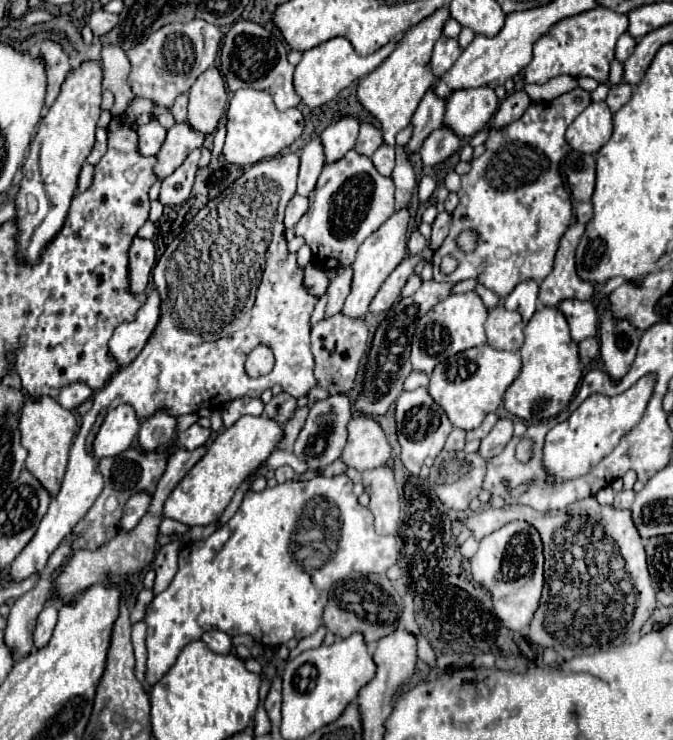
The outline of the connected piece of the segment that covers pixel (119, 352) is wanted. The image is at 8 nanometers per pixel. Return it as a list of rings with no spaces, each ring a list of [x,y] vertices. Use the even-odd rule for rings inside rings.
[[[151,289],[135,321],[121,323],[109,341],[109,351],[113,353],[113,357],[117,357],[119,365],[131,363],[141,353],[141,349],[145,347],[147,339],[151,337],[153,329],[159,323],[159,315],[161,315],[161,297],[157,289]]]

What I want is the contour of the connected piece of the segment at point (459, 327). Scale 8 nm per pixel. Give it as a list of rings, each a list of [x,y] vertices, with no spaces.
[[[475,291],[467,293],[451,293],[447,299],[439,301],[425,317],[419,319],[413,341],[411,341],[411,363],[415,371],[431,373],[437,363],[447,361],[451,355],[461,353],[471,347],[479,347],[485,343],[485,319],[487,307]]]

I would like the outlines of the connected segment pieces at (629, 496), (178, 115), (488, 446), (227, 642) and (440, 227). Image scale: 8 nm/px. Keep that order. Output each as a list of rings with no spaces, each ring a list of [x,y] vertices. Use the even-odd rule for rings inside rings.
[[[629,489],[629,491],[619,491],[617,495],[615,495],[615,507],[619,507],[619,509],[629,509],[631,505],[633,505],[633,499],[635,499],[635,491],[633,489]]]
[[[181,93],[177,99],[175,99],[175,105],[171,107],[173,115],[175,115],[175,121],[185,121],[187,119],[187,106],[188,97],[185,93]]]
[[[499,419],[495,423],[495,427],[491,429],[491,433],[481,441],[479,453],[485,459],[495,457],[497,453],[501,453],[505,449],[505,445],[509,443],[511,437],[513,437],[513,421],[511,419]]]
[[[213,629],[213,631],[203,633],[201,639],[203,639],[203,641],[209,645],[209,649],[213,649],[215,653],[229,653],[229,651],[231,651],[231,637],[229,637],[227,633],[219,631],[219,629]]]
[[[443,211],[443,213],[437,215],[437,219],[435,219],[435,223],[433,223],[431,237],[429,237],[429,243],[431,243],[431,249],[433,249],[433,251],[439,249],[441,243],[443,243],[443,239],[447,237],[447,233],[449,233],[449,223],[451,223],[451,215],[449,215],[447,211]]]

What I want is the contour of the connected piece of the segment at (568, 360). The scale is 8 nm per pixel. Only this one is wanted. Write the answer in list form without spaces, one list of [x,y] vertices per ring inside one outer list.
[[[543,307],[535,311],[525,327],[525,343],[519,349],[523,357],[523,367],[519,377],[505,391],[505,409],[517,415],[525,423],[543,421],[555,417],[565,409],[583,377],[579,347],[569,335],[569,325],[565,315],[557,307]]]

